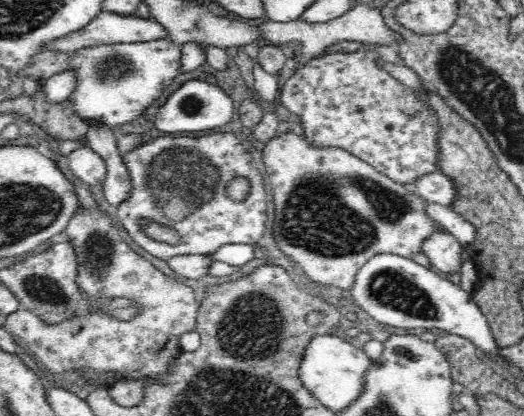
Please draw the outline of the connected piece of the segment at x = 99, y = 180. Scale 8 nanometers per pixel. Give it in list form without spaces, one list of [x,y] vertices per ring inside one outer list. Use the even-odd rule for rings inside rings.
[[[88,146],[79,147],[67,155],[70,171],[84,185],[102,184],[106,179],[105,161],[100,154]]]

